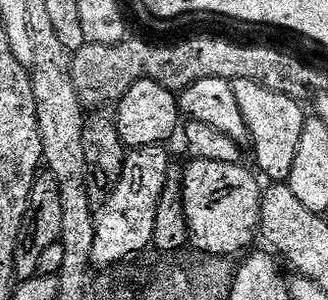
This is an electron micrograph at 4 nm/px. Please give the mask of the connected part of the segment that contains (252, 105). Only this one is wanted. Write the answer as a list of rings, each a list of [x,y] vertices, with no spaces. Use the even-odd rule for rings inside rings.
[[[238,79],[232,82],[234,99],[238,101],[238,111],[242,113],[243,128],[248,129],[248,137],[252,140],[252,153],[256,156],[255,168],[265,173],[272,183],[287,182],[290,171],[294,167],[294,155],[298,155],[298,147],[302,139],[302,127],[306,120],[305,106],[299,101],[290,99],[278,91],[270,91],[250,79]]]

